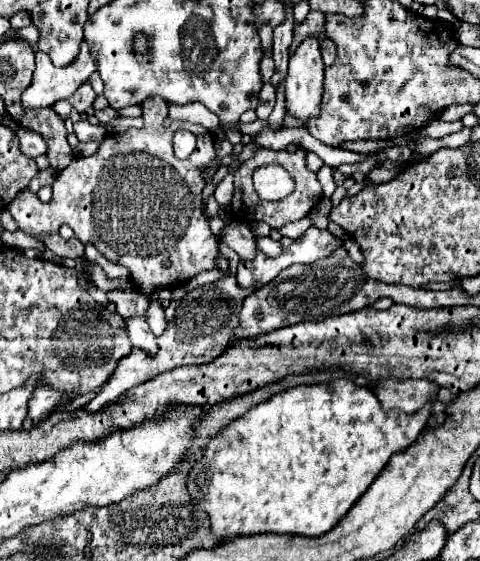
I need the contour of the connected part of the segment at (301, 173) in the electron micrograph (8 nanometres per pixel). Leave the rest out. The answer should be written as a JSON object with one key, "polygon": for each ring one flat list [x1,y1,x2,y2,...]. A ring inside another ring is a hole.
{"polygon":[[258,149,254,159,246,161,242,165,242,169,234,171,234,197,232,197,232,203,230,203,232,217,238,219,238,221,264,221,264,223,272,225,274,229,280,229,288,221,298,221,298,219,306,217,310,213,310,209,320,201,322,187,320,187,320,183,316,179,316,173,312,173,312,171,306,169,304,155,306,155,304,149,298,149,298,151],[270,163,284,167,292,175,292,179,296,183,296,189,288,197,278,199,278,201,264,201,264,199,260,199,258,193,254,191,254,185,252,185,252,171,258,169,258,167,262,167,262,165,270,165]]}

